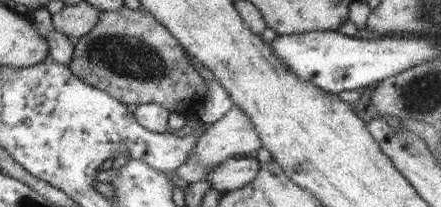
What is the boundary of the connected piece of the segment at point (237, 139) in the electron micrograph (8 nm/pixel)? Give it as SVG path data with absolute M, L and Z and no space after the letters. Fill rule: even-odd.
M234 105L221 120L206 128L206 132L198 138L198 143L189 158L176 170L175 174L187 183L202 182L206 180L207 172L220 166L228 158L254 156L260 149L260 138L250 118L239 106Z

